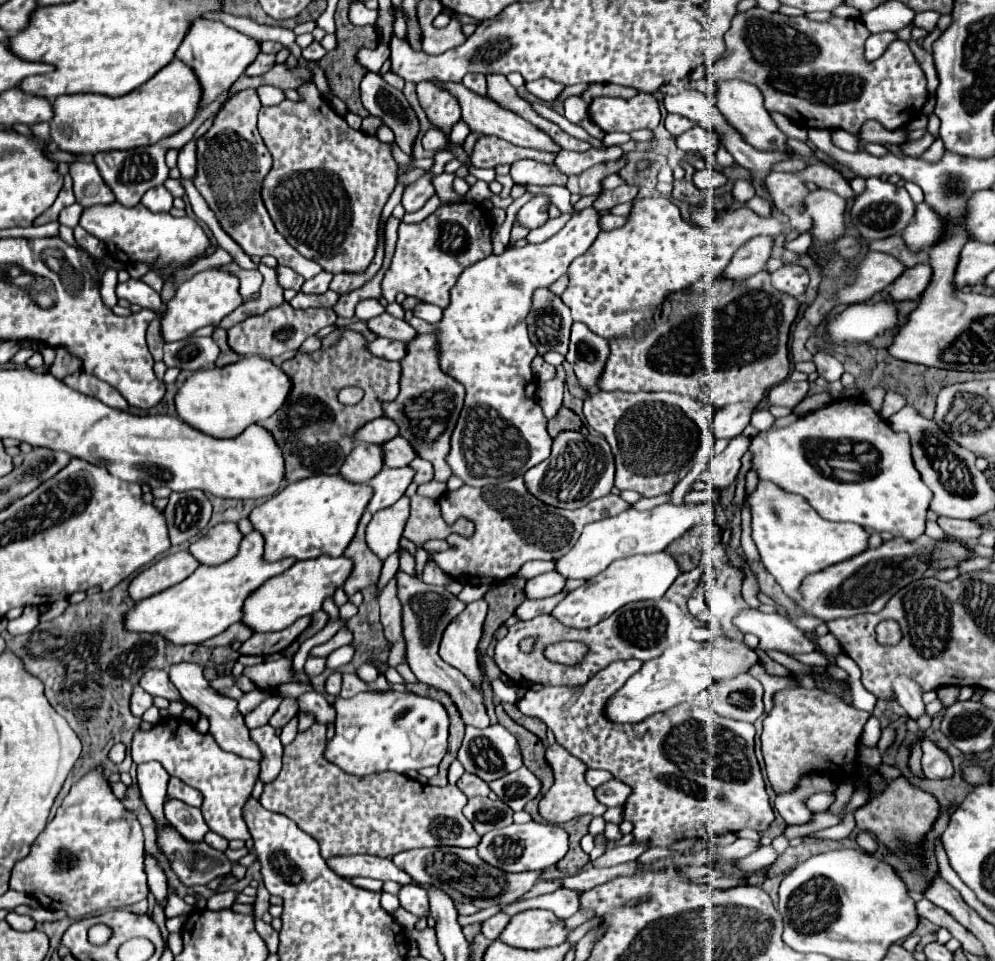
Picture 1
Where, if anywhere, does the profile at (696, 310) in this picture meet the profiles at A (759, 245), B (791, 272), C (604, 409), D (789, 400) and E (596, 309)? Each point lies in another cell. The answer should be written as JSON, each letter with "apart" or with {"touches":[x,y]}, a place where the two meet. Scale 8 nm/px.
{"A":{"touches":[741,280]},"B":{"touches":[780,291]},"C":{"touches":[660,391]},"D":{"touches":[774,385]},"E":{"touches":[649,321]}}

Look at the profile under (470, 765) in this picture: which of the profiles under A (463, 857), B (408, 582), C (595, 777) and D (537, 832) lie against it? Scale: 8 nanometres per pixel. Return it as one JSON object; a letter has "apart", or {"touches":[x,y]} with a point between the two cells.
{"A":"apart","B":{"touches":[477,727]},"C":"apart","D":"apart"}

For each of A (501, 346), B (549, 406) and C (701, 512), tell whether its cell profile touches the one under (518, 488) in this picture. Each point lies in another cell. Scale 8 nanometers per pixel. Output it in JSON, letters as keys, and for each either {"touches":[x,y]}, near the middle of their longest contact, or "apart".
{"A":{"touches":[492,483]},"B":"apart","C":{"touches":[586,525]}}

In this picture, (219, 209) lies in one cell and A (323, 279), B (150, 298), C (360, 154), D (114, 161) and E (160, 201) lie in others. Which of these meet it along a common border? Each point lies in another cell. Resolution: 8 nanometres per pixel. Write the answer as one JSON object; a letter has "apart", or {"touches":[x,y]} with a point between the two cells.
{"A":{"touches":[313,276]},"B":"apart","C":{"touches":[264,203]},"D":{"touches":[221,106]},"E":"apart"}

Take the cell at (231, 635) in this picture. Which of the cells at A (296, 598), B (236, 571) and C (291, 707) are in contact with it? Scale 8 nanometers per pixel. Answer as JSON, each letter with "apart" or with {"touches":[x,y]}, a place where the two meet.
{"A":{"touches":[248,626]},"B":{"touches":[221,632]},"C":"apart"}

